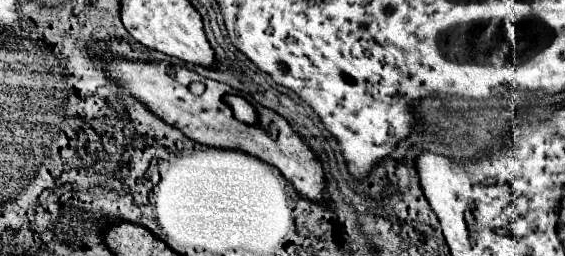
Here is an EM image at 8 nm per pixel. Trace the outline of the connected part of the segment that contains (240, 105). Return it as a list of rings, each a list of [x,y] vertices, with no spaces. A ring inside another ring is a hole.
[[[231,95],[231,97],[225,97],[225,101],[231,105],[231,109],[233,109],[233,113],[235,113],[235,117],[237,117],[239,121],[249,123],[249,125],[251,125],[251,123],[257,123],[255,109],[249,107],[249,103],[247,103],[243,97]]]

